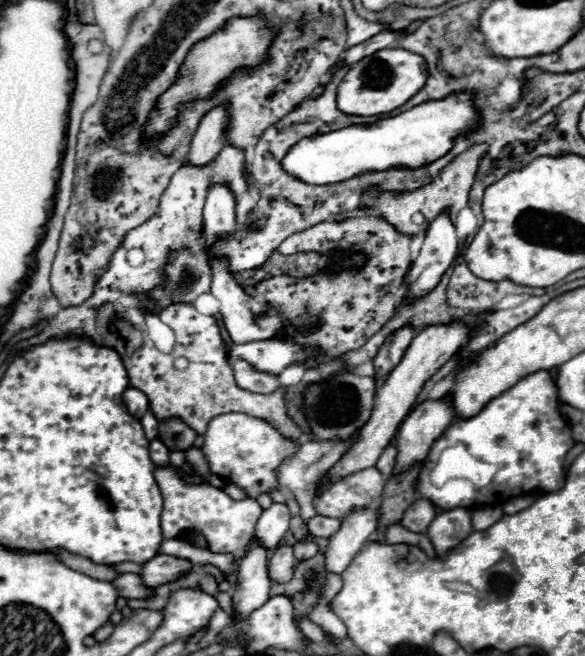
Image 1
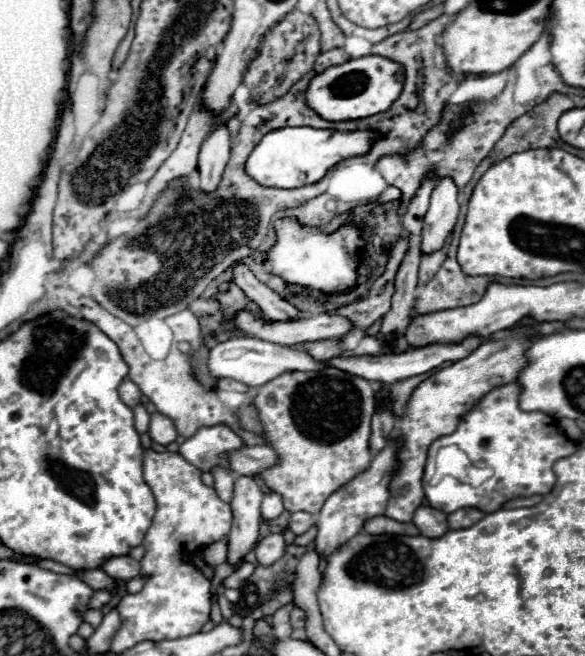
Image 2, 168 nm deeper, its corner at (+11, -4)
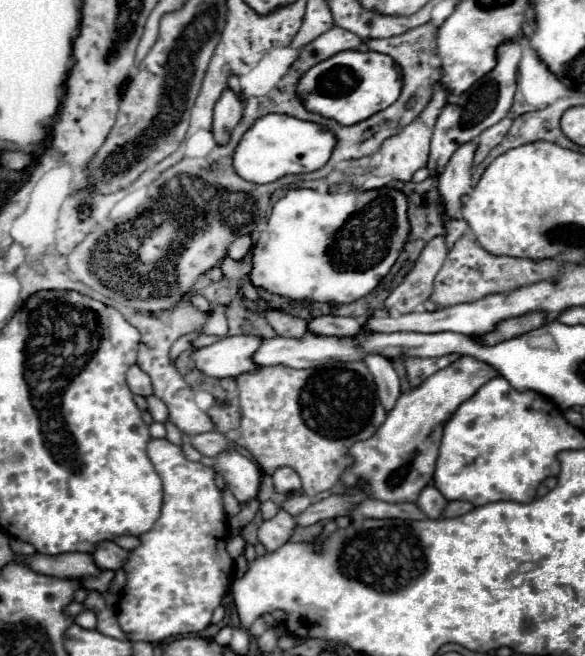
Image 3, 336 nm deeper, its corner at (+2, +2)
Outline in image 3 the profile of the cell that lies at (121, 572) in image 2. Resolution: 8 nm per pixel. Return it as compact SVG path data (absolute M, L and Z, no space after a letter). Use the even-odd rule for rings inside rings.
M110 540L98 542L92 552L94 564L98 568L106 568L106 570L118 570L118 566L122 566L122 558L126 558L126 550Z

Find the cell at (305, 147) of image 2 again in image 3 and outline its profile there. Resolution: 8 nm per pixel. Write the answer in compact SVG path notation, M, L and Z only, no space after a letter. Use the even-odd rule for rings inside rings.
M266 114L260 116L238 142L232 154L232 166L234 172L248 182L268 184L286 174L302 174L322 168L328 162L332 148L334 134L324 126L298 120L288 114Z

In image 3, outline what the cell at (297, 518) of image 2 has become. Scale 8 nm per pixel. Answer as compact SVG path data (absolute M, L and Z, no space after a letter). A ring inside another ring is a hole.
M292 492L292 494L288 494L286 500L282 502L282 508L294 516L294 514L300 514L302 510L306 510L306 506L310 506L310 502L312 502L310 496L300 494L300 492Z

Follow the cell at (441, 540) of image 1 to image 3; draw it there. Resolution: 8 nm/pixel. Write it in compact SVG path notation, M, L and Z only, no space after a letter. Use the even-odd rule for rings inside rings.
M428 484L428 486L420 492L416 504L418 504L418 508L420 508L428 518L440 518L440 514L442 514L442 510L446 508L448 500L440 494L440 490L438 490L436 486Z

